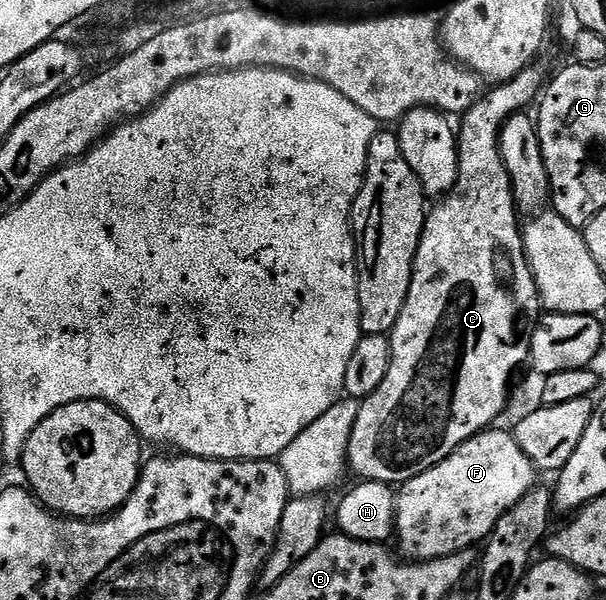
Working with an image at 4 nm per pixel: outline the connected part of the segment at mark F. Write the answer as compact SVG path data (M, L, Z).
M498 426L484 432L478 432L468 442L464 442L444 462L424 470L416 478L407 480L397 489L394 501L394 536L402 547L401 555L411 561L439 560L457 552L473 549L473 544L481 545L489 540L496 522L504 518L504 514L528 490L536 487L536 469L534 463L520 450L513 435L509 431L501 432Z

